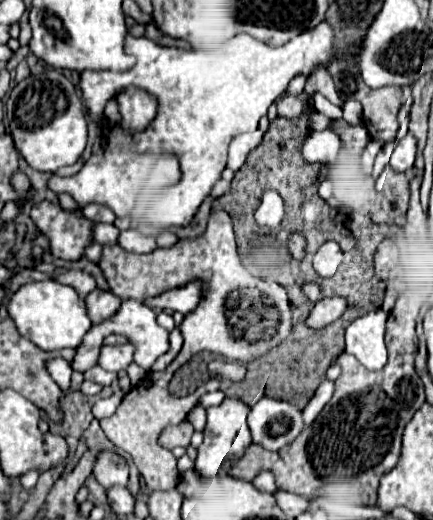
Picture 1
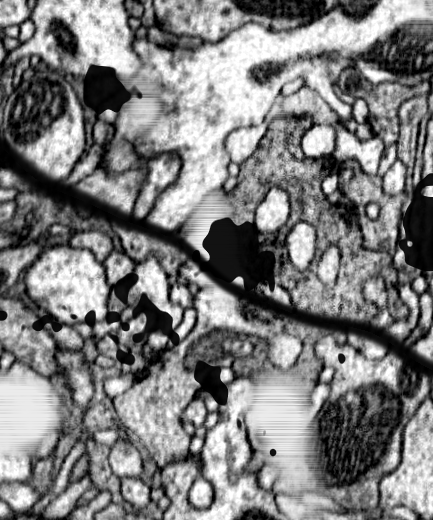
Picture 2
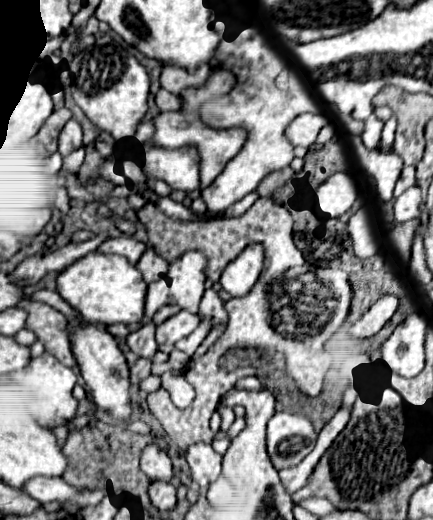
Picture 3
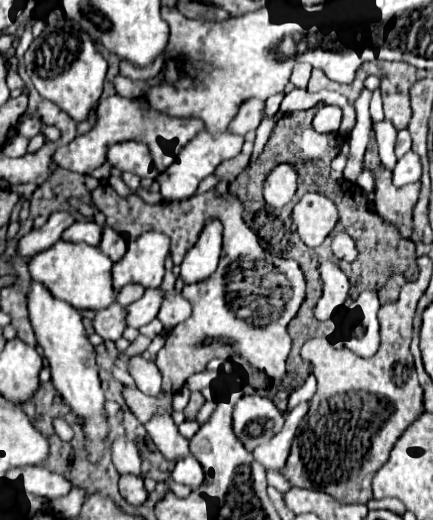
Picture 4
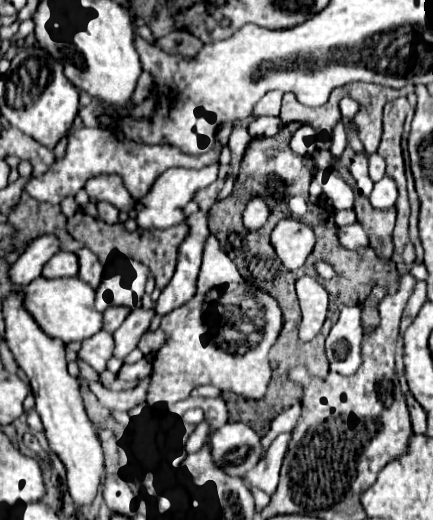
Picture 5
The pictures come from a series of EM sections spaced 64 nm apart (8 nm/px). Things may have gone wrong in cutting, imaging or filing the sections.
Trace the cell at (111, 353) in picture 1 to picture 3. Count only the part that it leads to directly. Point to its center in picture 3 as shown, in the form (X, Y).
(183, 324)

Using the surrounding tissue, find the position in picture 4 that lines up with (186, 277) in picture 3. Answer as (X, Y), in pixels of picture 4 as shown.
(146, 262)

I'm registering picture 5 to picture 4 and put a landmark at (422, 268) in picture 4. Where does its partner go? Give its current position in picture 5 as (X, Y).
(401, 288)

